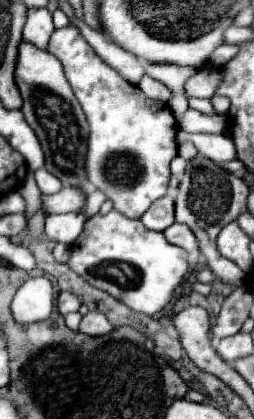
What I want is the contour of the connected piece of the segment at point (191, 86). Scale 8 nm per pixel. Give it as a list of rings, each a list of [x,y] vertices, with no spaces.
[[[203,68],[187,80],[185,92],[187,92],[187,96],[195,96],[195,98],[211,98],[215,94],[219,80],[221,80],[219,70]]]

